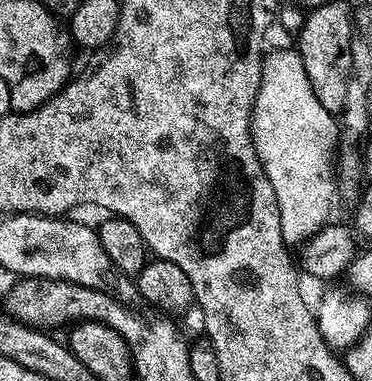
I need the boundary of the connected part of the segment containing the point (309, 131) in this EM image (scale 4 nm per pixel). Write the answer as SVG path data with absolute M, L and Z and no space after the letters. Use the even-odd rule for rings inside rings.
M296 49L271 50L261 63L259 92L255 96L249 130L253 133L255 152L265 166L267 180L275 188L285 245L301 248L330 221L335 199L339 122L319 104Z

